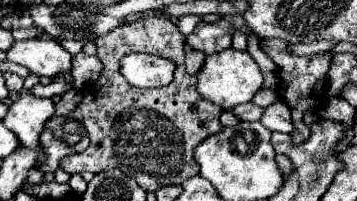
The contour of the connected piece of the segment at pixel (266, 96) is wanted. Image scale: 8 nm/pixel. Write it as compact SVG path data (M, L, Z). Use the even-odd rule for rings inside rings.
M261 88L255 96L253 96L253 104L257 104L257 106L261 106L261 108L265 108L267 104L271 104L271 102L277 102L277 100L281 100L281 96L277 96L277 92L275 90L271 90L271 88Z

